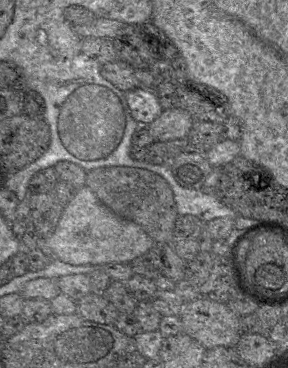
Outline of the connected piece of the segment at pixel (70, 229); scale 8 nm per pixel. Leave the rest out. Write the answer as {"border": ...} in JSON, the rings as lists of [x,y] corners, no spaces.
{"border":[[[82,186],[77,190],[76,195],[74,198],[64,206],[62,215],[60,220],[54,230],[54,232],[46,239],[41,240],[41,246],[36,248],[47,248],[47,252],[50,254],[51,257],[55,257],[56,259],[60,260],[63,263],[70,264],[70,265],[102,265],[108,263],[131,263],[137,257],[142,256],[151,249],[153,246],[154,241],[148,236],[148,234],[137,224],[122,219],[117,216],[114,212],[112,212],[107,206],[105,206],[93,193],[93,191],[88,188],[87,186]]]}

